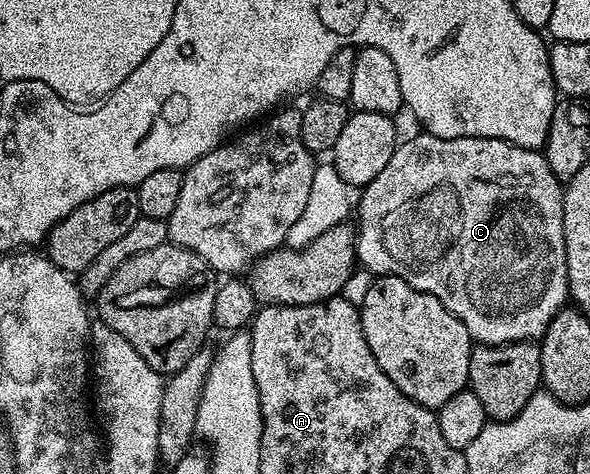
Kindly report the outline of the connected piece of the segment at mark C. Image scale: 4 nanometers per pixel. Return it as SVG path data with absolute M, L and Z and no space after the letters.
M419 132L416 138L411 138L408 142L400 141L395 147L389 164L385 164L385 168L378 176L373 176L373 180L369 185L362 187L360 194L363 195L357 198L359 222L357 221L357 233L355 236L358 265L362 269L364 266L365 269L372 270L372 275L382 276L384 274L392 274L401 280L405 280L413 288L417 288L421 292L429 292L433 296L437 296L437 300L441 300L441 304L445 304L445 308L449 308L449 312L453 312L453 316L457 316L457 320L461 320L461 324L465 324L465 328L470 332L472 339L476 343L484 346L504 346L510 342L535 342L542 339L543 334L553 320L553 316L557 316L557 312L568 305L569 302L569 291L567 289L567 253L565 252L565 228L563 227L563 192L564 187L561 185L559 178L553 176L546 157L539 150L521 148L520 146L513 145L511 142L497 140L496 138L442 138L441 136L433 136L426 132Z

